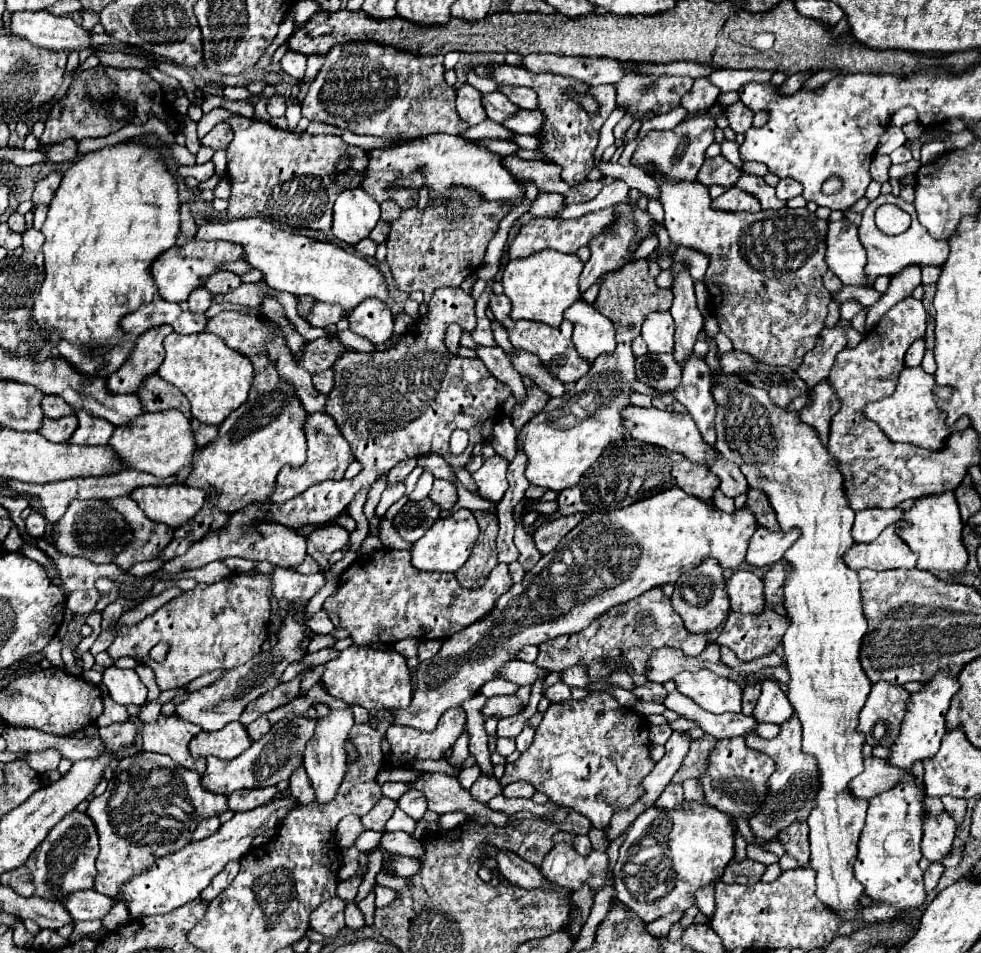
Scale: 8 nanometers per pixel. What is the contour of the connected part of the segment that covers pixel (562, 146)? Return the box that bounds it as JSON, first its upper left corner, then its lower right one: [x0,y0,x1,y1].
[492,65,616,187]

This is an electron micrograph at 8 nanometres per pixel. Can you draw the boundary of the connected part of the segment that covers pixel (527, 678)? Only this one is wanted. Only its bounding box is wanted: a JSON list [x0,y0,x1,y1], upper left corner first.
[496,659,546,685]

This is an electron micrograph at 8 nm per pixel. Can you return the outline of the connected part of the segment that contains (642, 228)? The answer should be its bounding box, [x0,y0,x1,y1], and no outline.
[578,203,654,295]

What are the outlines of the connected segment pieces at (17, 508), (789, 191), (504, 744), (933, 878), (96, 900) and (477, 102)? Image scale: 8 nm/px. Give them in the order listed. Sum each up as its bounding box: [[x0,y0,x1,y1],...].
[[3,498,31,542],[776,179,802,201],[496,738,516,757],[924,863,944,891],[62,889,114,921],[456,83,488,127]]

